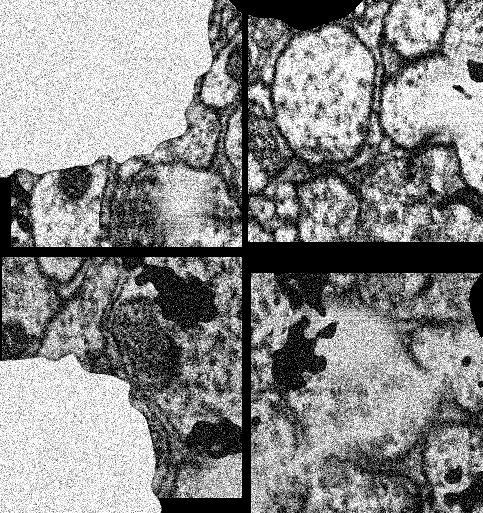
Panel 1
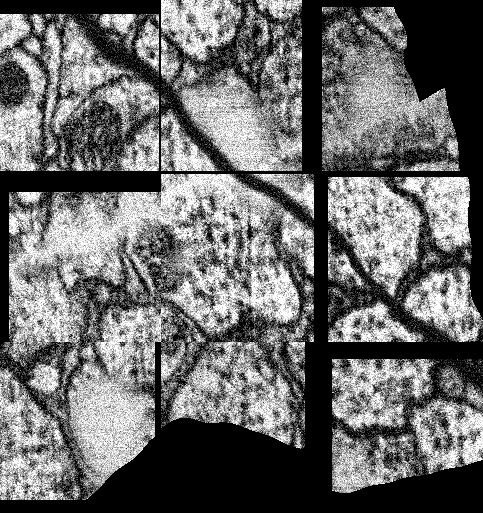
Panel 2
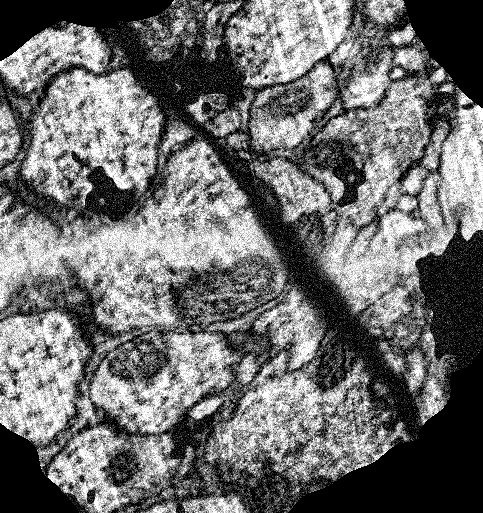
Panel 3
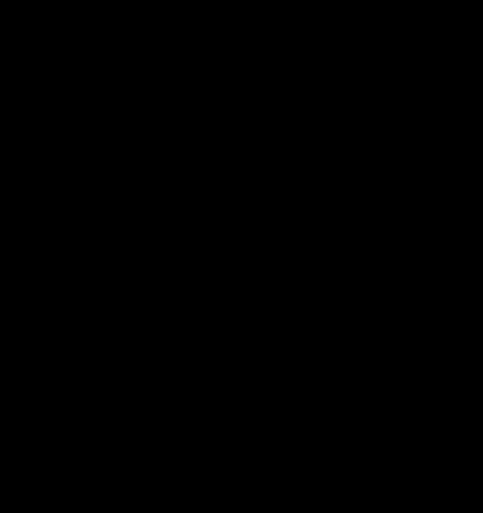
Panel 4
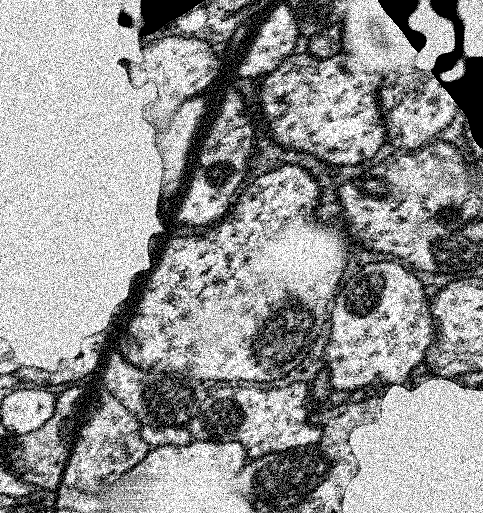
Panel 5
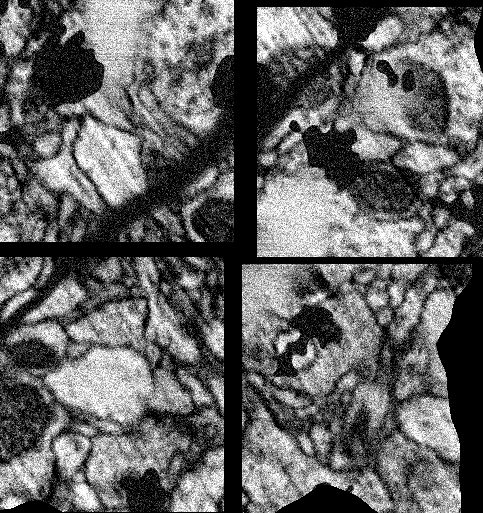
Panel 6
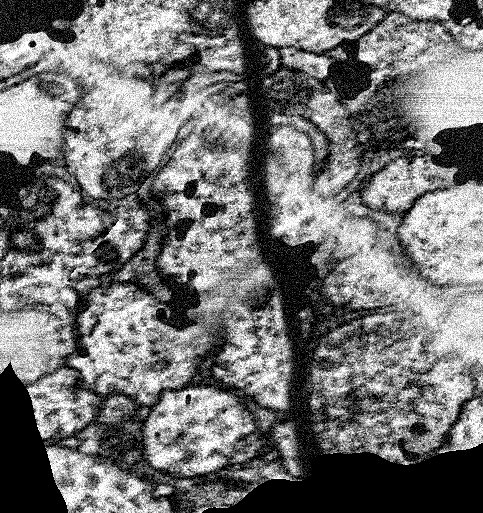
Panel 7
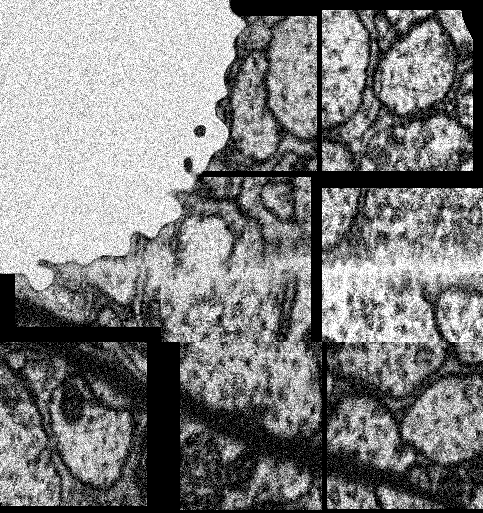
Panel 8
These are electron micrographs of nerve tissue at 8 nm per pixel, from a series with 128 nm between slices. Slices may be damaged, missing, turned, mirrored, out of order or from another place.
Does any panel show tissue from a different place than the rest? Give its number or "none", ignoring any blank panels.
6

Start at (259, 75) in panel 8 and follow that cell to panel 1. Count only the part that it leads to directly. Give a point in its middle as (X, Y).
(255, 149)

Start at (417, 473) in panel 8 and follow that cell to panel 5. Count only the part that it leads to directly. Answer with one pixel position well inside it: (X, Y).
(324, 43)

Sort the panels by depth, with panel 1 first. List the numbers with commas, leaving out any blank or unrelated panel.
1, 3, 2, 5, 7, 8

